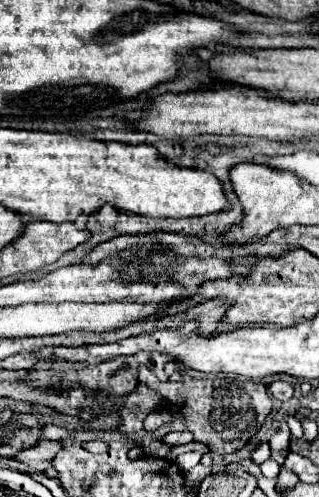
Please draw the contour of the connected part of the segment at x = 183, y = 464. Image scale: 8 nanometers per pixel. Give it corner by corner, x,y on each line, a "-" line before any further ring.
184,453
184,455
180,455
178,459
176,459
176,465
180,467
180,471
182,473
186,473
186,471
190,471
194,465
198,465
200,463
200,453

